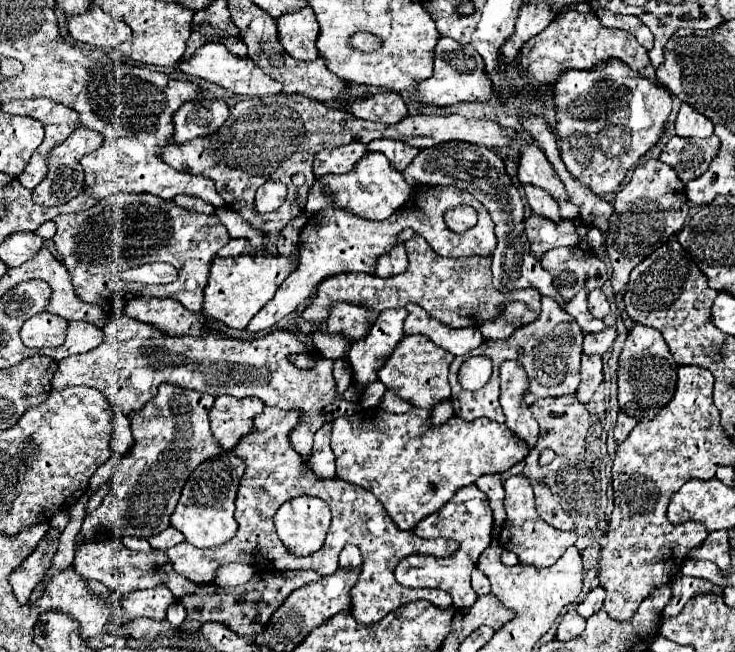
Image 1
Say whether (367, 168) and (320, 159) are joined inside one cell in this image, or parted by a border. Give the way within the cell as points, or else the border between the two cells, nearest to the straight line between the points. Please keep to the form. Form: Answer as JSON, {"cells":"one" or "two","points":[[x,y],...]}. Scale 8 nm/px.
{"cells":"two","points":[[315,176],[326,176],[328,173],[351,173],[356,168],[358,161],[361,161],[364,157],[366,157],[366,155],[370,151]]}

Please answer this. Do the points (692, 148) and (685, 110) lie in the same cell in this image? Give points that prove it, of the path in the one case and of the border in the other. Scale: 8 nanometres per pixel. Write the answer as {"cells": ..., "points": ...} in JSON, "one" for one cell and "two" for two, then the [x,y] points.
{"cells":"two","points":[[676,136],[680,136],[683,138],[704,138],[711,137],[714,134]]}

